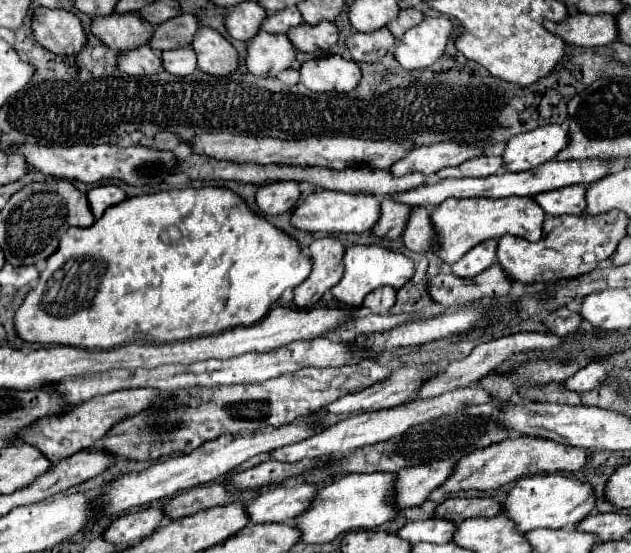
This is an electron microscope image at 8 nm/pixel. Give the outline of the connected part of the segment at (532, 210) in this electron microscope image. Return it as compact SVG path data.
M508 196L508 198L446 198L434 212L432 222L438 232L438 256L446 264L458 262L468 250L476 244L502 238L506 234L526 238L536 242L542 238L542 224L544 224L544 210L534 202L532 196Z

